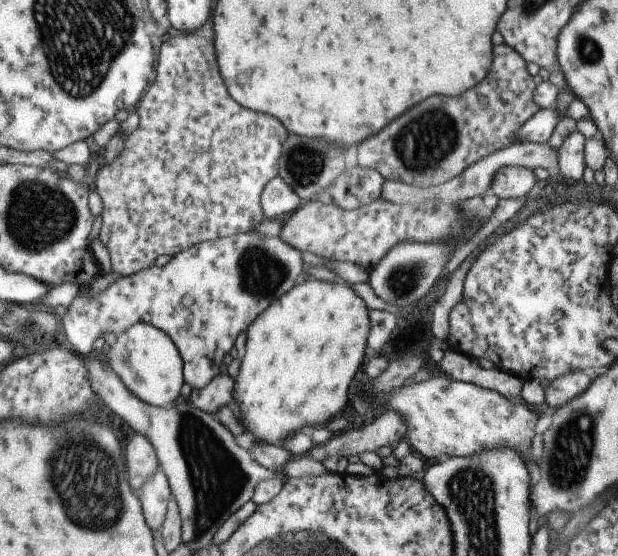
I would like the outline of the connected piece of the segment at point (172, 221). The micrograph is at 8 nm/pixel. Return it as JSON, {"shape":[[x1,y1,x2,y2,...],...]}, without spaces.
{"shape":[[190,33,190,35,181,34,172,38,163,38,158,49,156,67,152,71,150,82,134,107,139,117,137,126,123,141,124,147,118,155,110,163,102,165,94,179,95,192,102,202,102,210,99,215,101,225,97,238,106,247,110,265,114,268,115,274,120,274,121,277,129,276,152,265,158,255,168,255,172,258,173,255,204,240,217,240,238,233,250,232,252,227,265,219,260,207,259,197,265,183,268,183,277,175,277,159,281,154,281,143,287,136,286,129,274,117,268,117,268,115,262,115,262,113,238,105,228,95,224,84,215,62,213,43,208,37,200,37,200,35]]}

